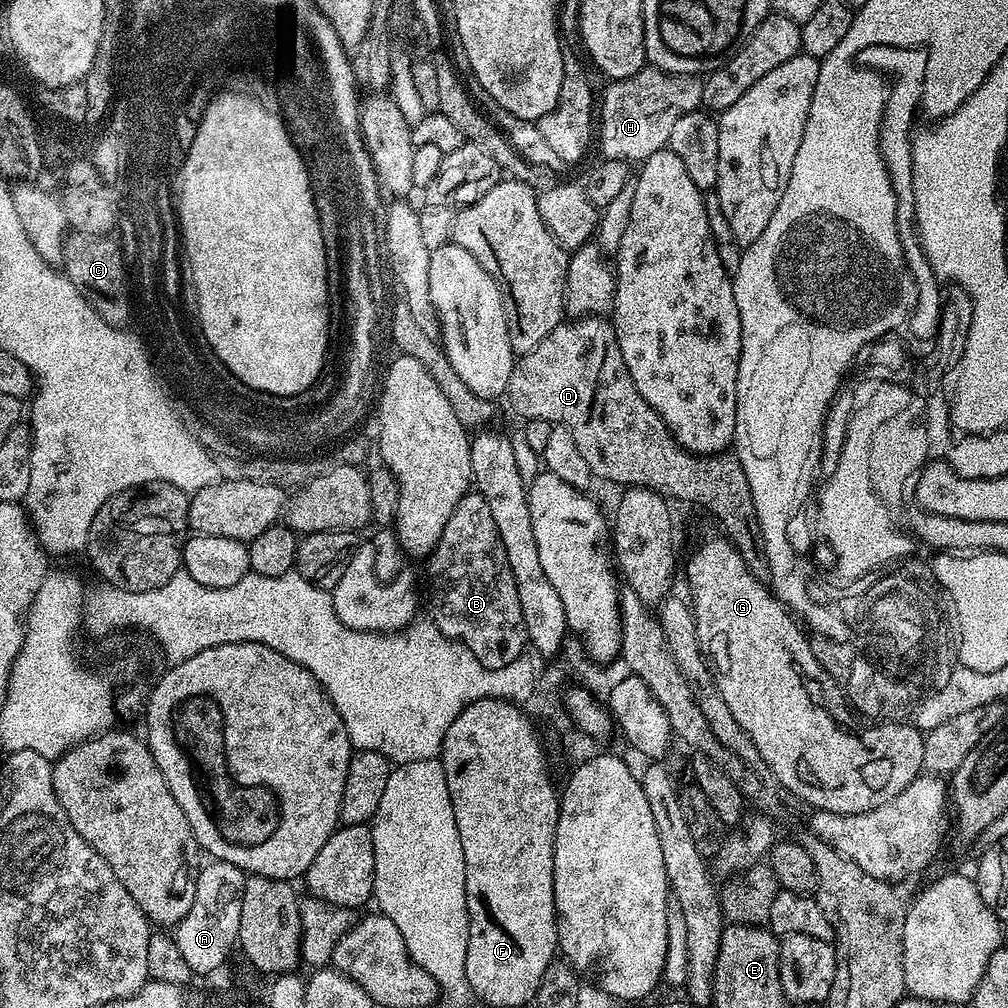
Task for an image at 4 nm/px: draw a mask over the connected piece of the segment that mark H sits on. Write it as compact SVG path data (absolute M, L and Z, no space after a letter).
M645 66L638 74L625 80L611 81L604 92L604 101L598 104L598 148L600 156L605 160L622 160L625 162L643 162L658 150L668 147L670 130L674 130L674 122L682 118L682 114L697 111L702 105L703 79L699 75L675 76L662 72L658 68Z

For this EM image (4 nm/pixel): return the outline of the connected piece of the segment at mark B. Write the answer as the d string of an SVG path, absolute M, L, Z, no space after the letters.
M469 490L460 499L454 514L450 514L450 522L446 522L446 530L442 530L434 550L426 557L426 564L428 588L432 591L428 596L432 603L430 616L448 640L457 640L466 646L466 650L487 668L501 668L525 655L529 647L528 631L522 618L522 606L518 603L518 586L514 586L514 574L510 574L510 562L506 562L506 549L502 547L502 538L498 538L498 526L494 526L490 506L486 506L482 494Z

